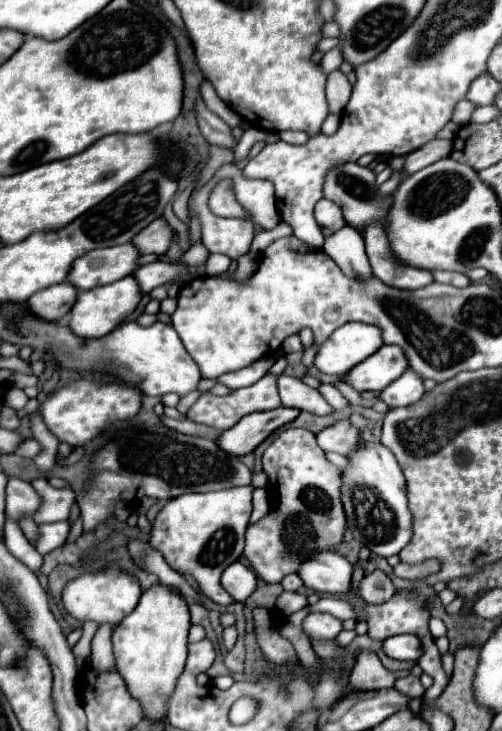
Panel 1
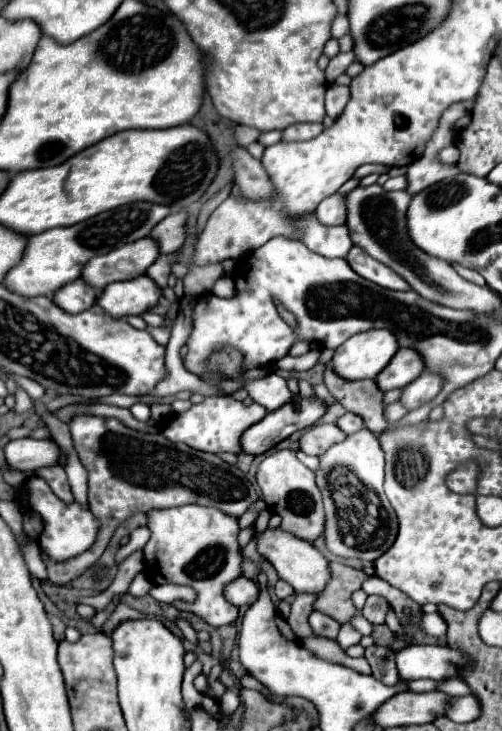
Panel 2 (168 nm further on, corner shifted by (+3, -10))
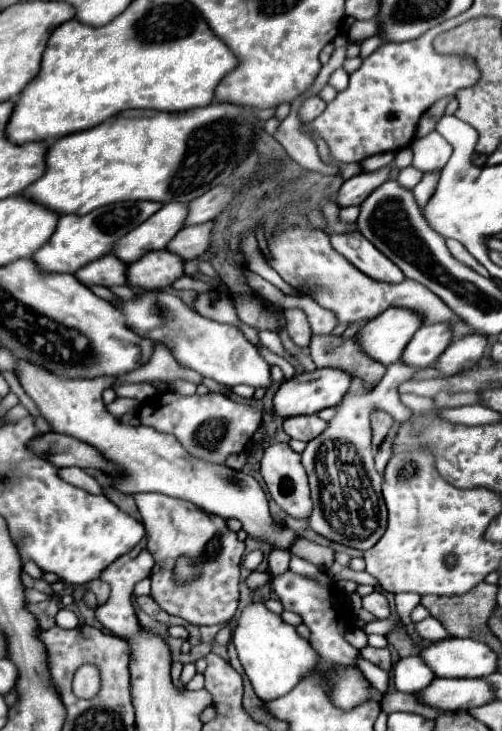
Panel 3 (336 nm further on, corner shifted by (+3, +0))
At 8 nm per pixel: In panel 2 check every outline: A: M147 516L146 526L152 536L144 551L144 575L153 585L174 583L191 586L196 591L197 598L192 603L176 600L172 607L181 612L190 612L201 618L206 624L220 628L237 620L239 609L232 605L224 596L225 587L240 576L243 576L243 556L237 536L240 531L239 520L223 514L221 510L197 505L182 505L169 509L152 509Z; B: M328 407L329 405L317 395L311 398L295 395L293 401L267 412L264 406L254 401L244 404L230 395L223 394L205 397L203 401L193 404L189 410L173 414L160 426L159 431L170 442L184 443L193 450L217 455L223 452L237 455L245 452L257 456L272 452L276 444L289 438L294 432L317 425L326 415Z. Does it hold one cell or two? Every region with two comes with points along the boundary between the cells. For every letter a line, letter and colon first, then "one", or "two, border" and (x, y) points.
A: one
B: two, border (267, 412), (241, 435), (240, 445), (243, 451)

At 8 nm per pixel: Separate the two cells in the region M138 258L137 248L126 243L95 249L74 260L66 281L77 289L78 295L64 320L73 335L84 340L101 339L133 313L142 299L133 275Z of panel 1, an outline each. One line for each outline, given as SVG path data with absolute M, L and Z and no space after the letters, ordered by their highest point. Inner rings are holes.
M126 243L87 252L77 258L69 269L66 281L78 293L117 282L138 269L139 251Z
M127 275L117 282L105 286L96 286L91 290L78 293L77 300L64 322L67 323L70 332L77 338L84 340L101 339L111 333L118 325L124 323L125 319L136 309L141 299L142 294L140 294L134 275Z

